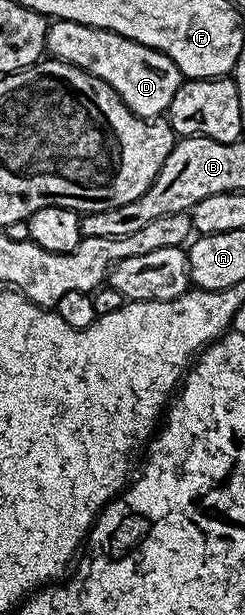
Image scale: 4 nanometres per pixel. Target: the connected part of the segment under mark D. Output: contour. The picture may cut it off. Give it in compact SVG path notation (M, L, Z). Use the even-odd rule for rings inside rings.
M54 20L47 25L46 54L104 80L104 84L128 104L130 111L141 118L162 118L170 109L172 96L176 96L184 81L173 60L159 50L111 30L85 26L72 20Z

